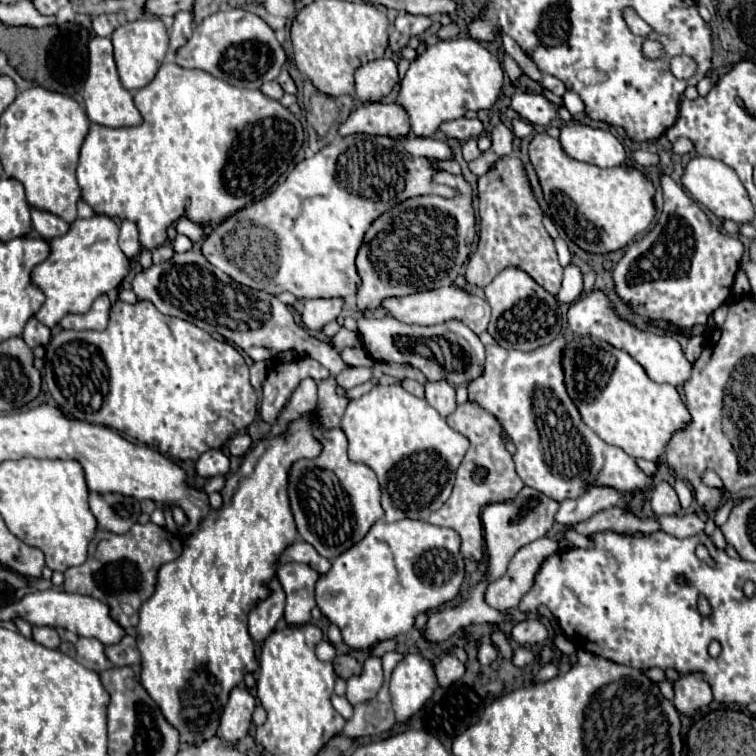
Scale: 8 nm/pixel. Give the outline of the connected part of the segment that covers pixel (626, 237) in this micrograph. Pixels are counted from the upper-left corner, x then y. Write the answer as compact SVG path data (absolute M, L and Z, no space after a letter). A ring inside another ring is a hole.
M546 133L534 135L530 143L530 161L540 179L544 199L548 201L552 221L584 251L606 255L626 247L638 233L648 231L656 217L654 185L634 167L618 165L600 169L596 165L564 157L560 141Z

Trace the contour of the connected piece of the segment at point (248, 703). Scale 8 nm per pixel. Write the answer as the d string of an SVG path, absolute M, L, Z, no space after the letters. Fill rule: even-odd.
M234 687L220 717L222 739L230 743L236 743L238 739L242 739L248 733L254 707L256 707L256 701L250 695L250 691L246 687Z

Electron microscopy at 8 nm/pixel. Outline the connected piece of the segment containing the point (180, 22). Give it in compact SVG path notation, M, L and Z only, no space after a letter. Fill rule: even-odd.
M192 11L176 13L172 35L170 35L170 51L176 53L184 45L184 41L188 41L190 35L192 35Z

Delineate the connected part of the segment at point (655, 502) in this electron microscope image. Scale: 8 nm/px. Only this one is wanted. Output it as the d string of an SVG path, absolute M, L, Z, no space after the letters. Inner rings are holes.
M658 483L650 495L652 511L656 517L660 515L678 515L682 511L676 491L668 483Z

